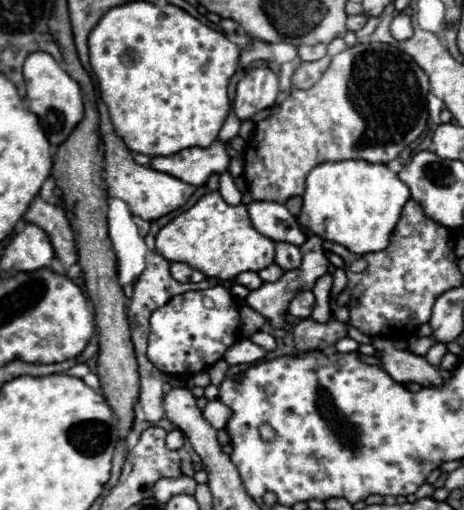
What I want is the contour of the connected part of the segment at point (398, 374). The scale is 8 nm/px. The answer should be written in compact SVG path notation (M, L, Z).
M375 337L373 347L383 347L381 353L381 365L391 377L405 385L405 383L419 383L423 387L439 387L443 385L443 377L439 375L437 367L431 367L425 357L415 355L411 351L399 351L393 347L389 339Z

